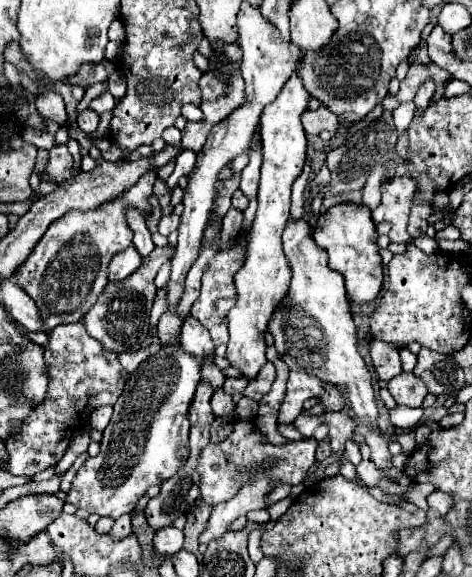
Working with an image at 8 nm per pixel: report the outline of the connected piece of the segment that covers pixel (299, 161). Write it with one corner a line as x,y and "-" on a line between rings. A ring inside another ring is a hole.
296,73
286,81
282,93
270,103
262,113
262,175
258,187
258,211
250,229
248,257
242,269
234,275
236,285
236,305
228,311
228,351
226,359
236,367
244,379
256,379
258,371
266,365
266,331
268,321
276,305
284,299
292,269
282,249
282,231
290,217
290,189
296,177
304,169
306,161
306,137
302,129
300,115
308,107
310,95

